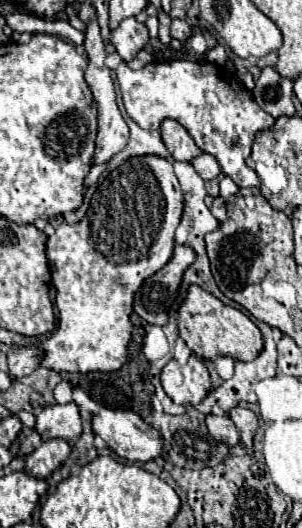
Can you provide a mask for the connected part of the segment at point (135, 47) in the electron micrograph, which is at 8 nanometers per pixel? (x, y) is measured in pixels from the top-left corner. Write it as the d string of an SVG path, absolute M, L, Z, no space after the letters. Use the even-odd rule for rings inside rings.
M133 17L123 19L115 31L111 31L111 45L121 55L123 61L135 59L135 55L147 45L149 31L143 23L137 23Z

